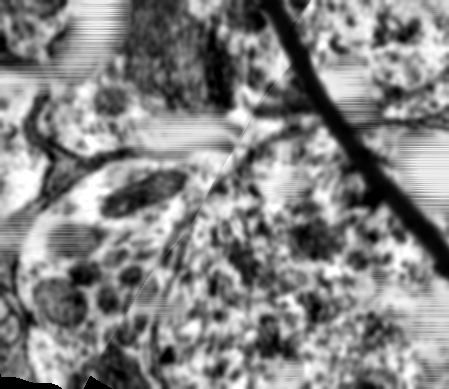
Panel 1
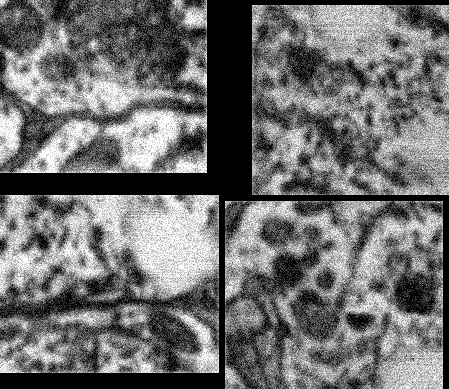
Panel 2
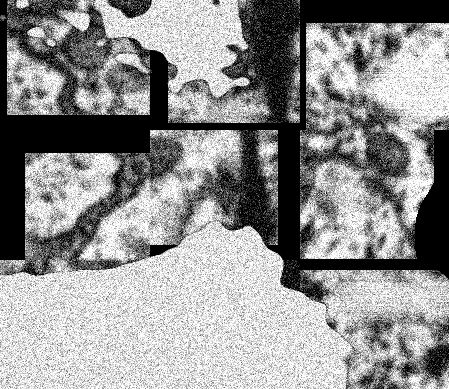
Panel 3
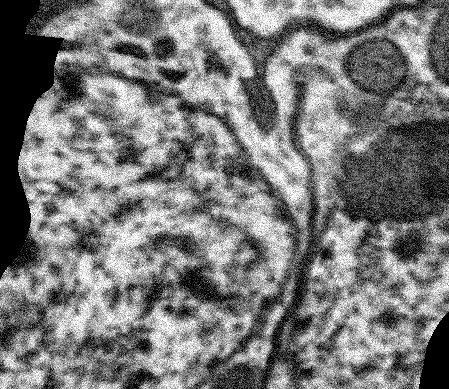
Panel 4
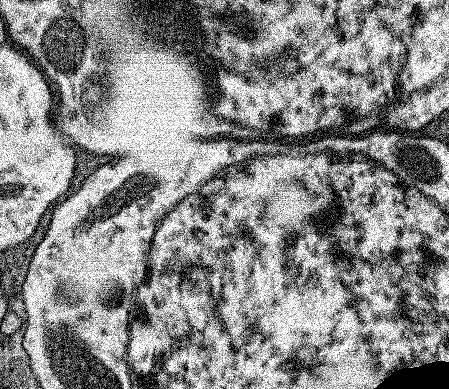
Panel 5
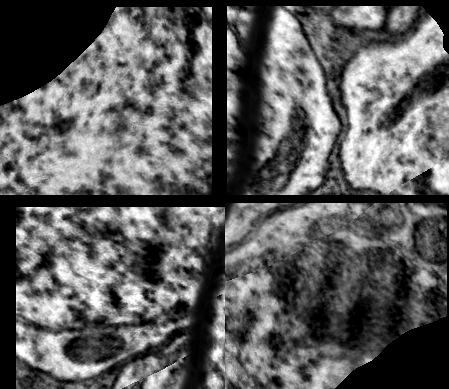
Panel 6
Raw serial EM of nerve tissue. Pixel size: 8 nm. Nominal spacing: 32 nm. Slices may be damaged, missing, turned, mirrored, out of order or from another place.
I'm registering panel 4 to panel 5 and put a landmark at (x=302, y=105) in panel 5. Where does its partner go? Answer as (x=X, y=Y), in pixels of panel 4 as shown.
(x=333, y=278)

